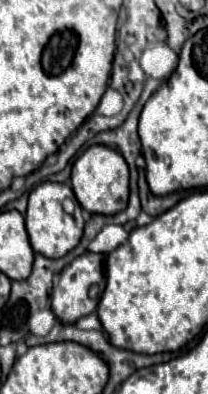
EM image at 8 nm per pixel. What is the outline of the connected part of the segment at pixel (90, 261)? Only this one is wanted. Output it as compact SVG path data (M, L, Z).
M84 253L80 257L76 257L70 265L64 267L64 271L60 273L58 283L52 289L50 301L52 301L52 313L56 315L56 319L64 325L72 325L76 323L80 317L90 315L96 311L98 299L90 299L90 289L92 285L102 287L104 285L104 255L96 255L96 253Z

